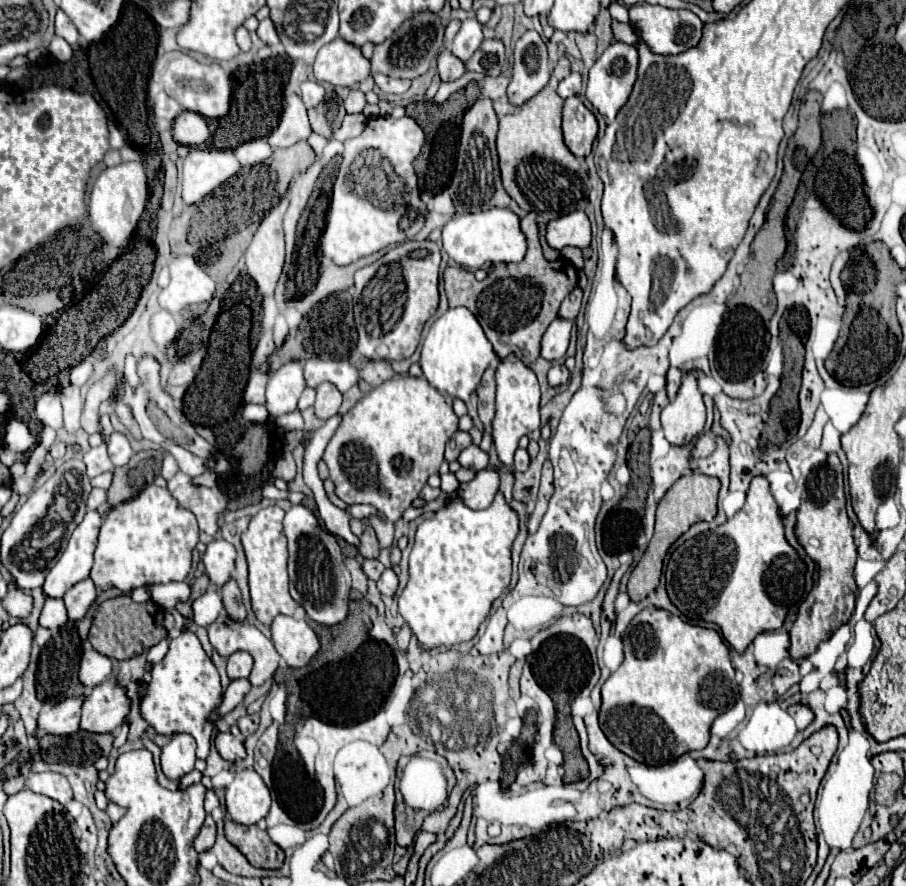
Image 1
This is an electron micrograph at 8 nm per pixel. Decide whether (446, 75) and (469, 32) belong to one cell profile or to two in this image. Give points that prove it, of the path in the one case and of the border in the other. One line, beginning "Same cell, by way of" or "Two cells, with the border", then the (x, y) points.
Two cells, with the border (447, 48), (453, 53), (453, 56), (459, 58), (459, 60), (461, 60), (461, 62), (463, 62), (464, 65), (466, 65)

